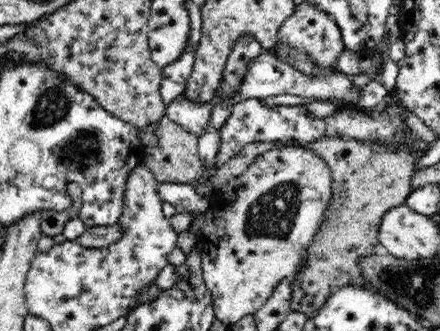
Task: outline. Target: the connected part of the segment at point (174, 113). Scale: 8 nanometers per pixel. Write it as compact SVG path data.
M183 94L166 105L166 115L169 120L179 124L187 132L199 137L205 132L205 128L209 124L211 103L194 104L194 102L186 100L186 96Z

